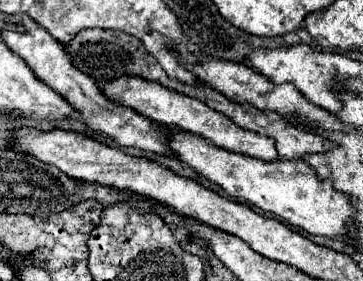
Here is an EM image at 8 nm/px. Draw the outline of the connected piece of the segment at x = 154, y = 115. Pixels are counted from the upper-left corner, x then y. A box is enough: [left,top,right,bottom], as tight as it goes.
[103,76,279,162]

